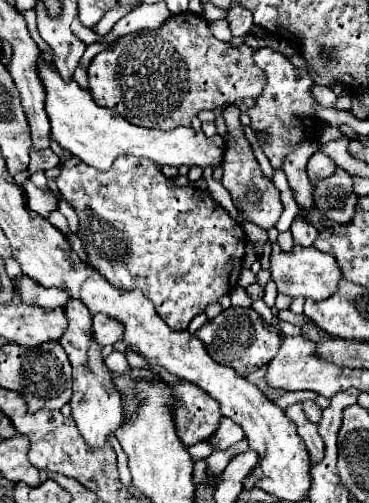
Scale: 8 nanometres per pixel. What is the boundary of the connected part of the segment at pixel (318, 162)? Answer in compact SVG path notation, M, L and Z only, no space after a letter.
M316 152L316 154L308 160L308 166L306 166L306 172L308 172L308 178L310 178L312 188L314 188L320 180L328 178L330 174L334 174L334 170L336 170L334 160L328 158L328 156L322 154L322 152Z

